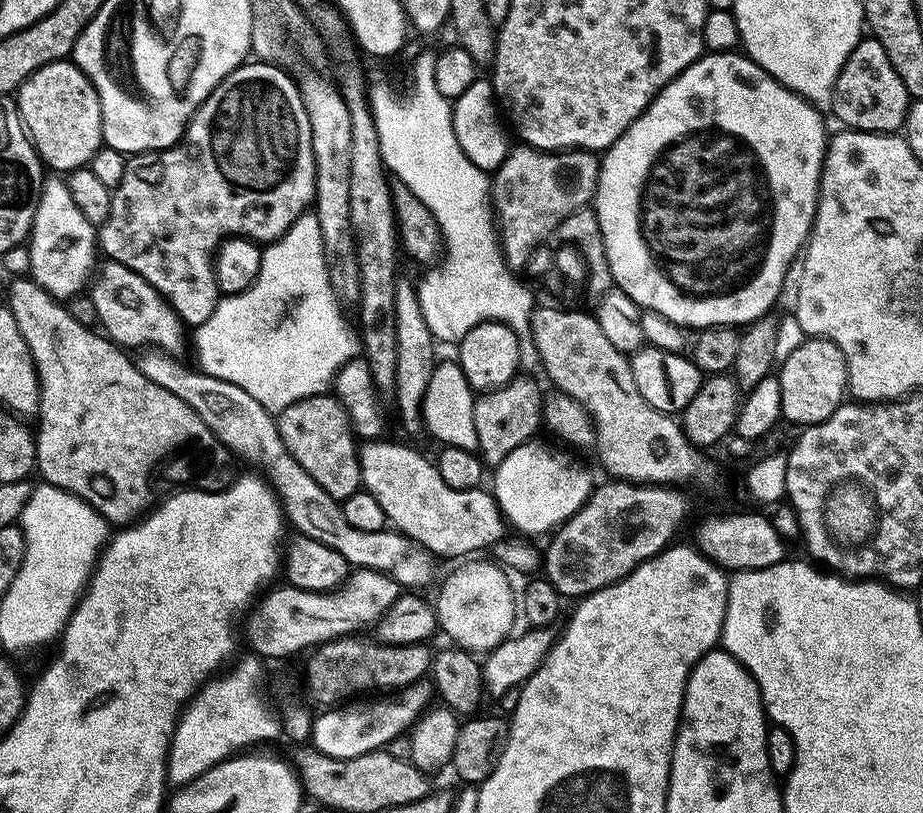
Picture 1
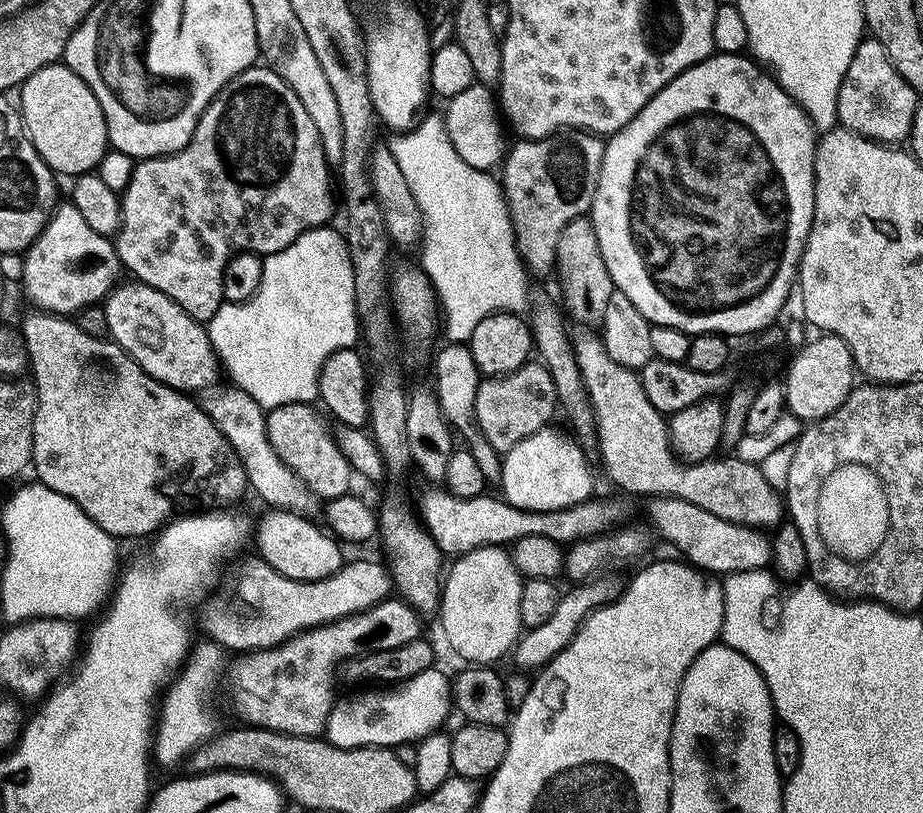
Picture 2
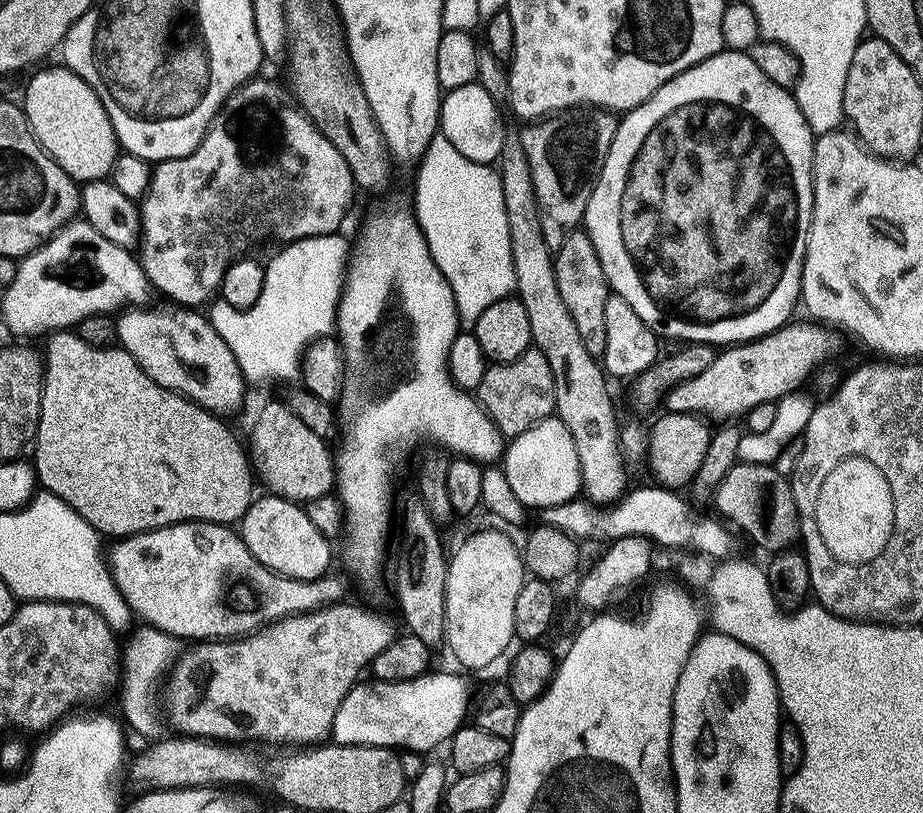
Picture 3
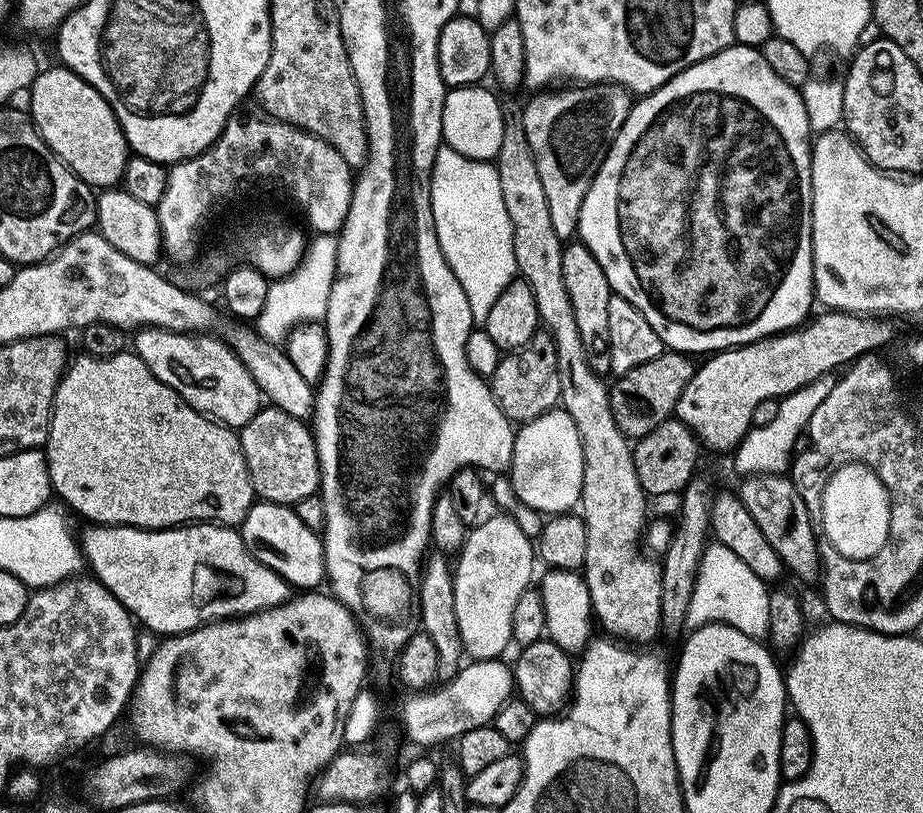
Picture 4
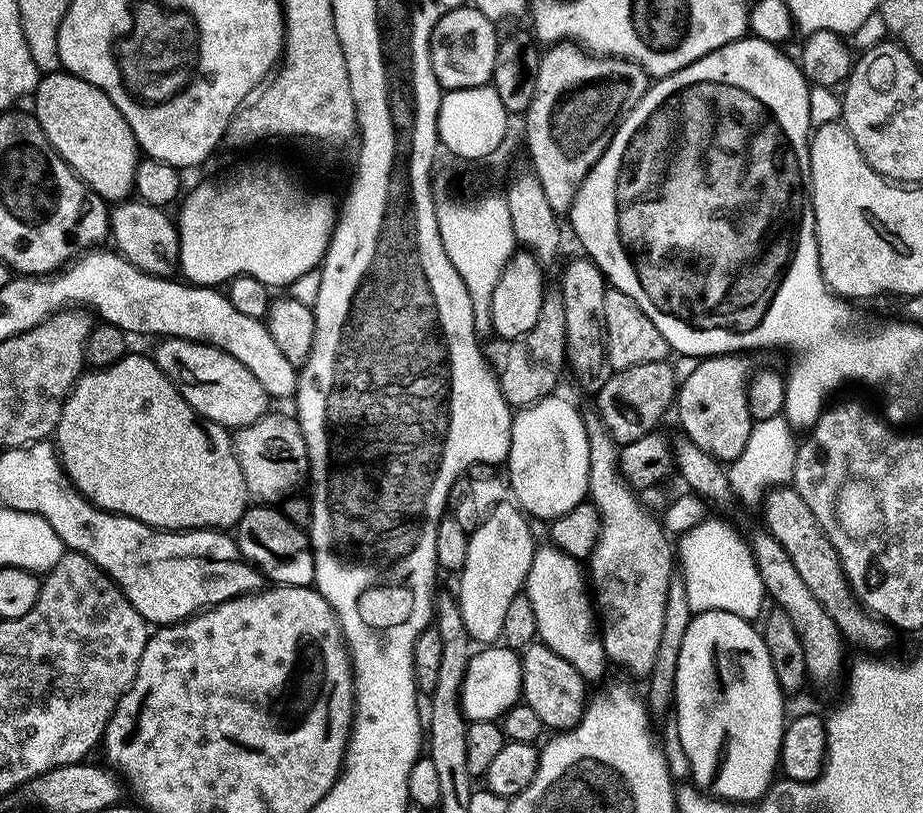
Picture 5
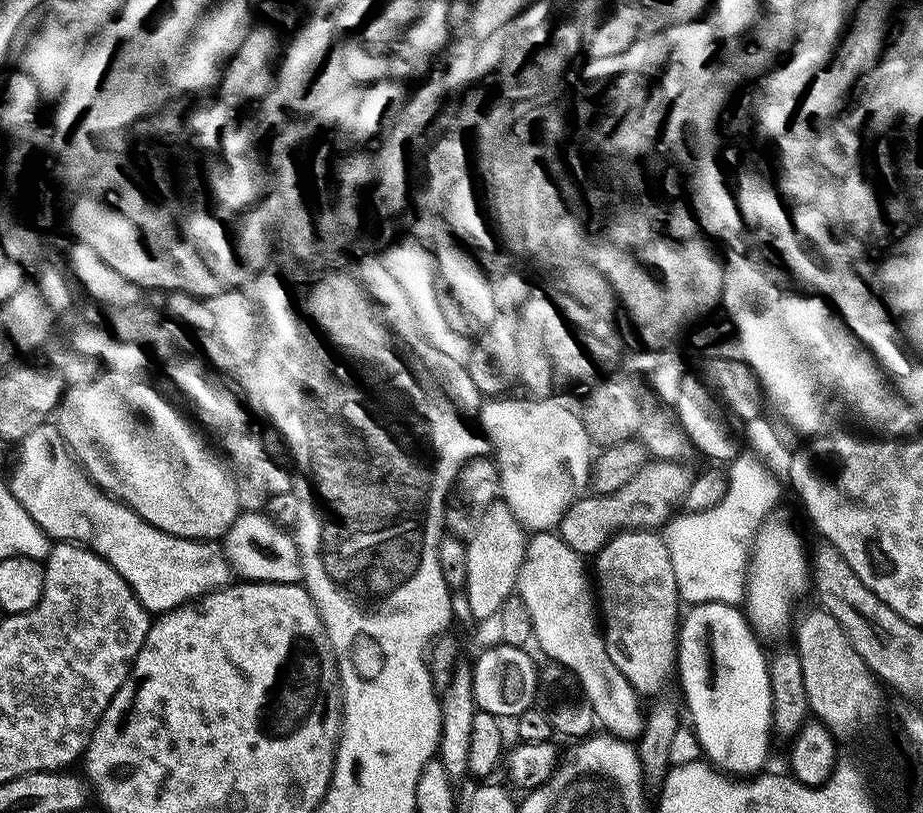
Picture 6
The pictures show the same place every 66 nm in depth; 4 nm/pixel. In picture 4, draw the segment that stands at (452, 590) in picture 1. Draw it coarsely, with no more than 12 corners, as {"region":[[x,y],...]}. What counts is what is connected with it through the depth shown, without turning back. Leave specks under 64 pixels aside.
{"region":[[496,514],[454,560],[454,614],[472,660],[503,657],[534,544]]}

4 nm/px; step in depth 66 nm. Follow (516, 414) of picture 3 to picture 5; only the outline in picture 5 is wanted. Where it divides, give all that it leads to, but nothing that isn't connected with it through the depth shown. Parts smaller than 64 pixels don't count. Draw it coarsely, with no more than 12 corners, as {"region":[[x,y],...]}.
{"region":[[545,291],[538,322],[498,368],[508,405],[557,391],[568,359],[566,306]]}

